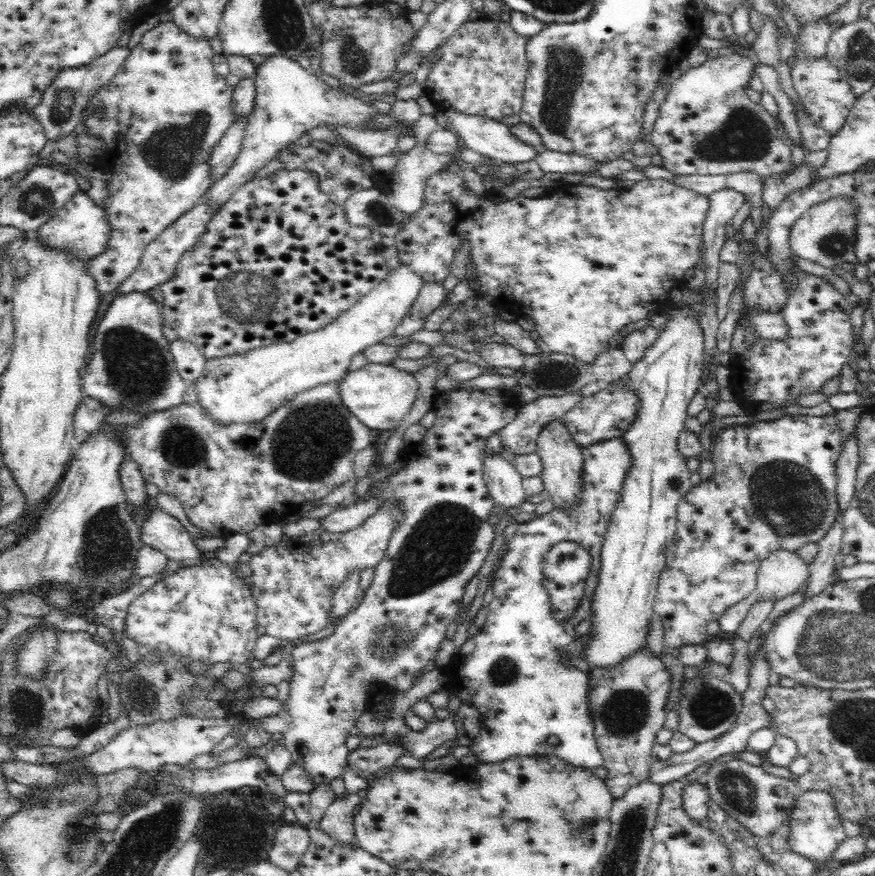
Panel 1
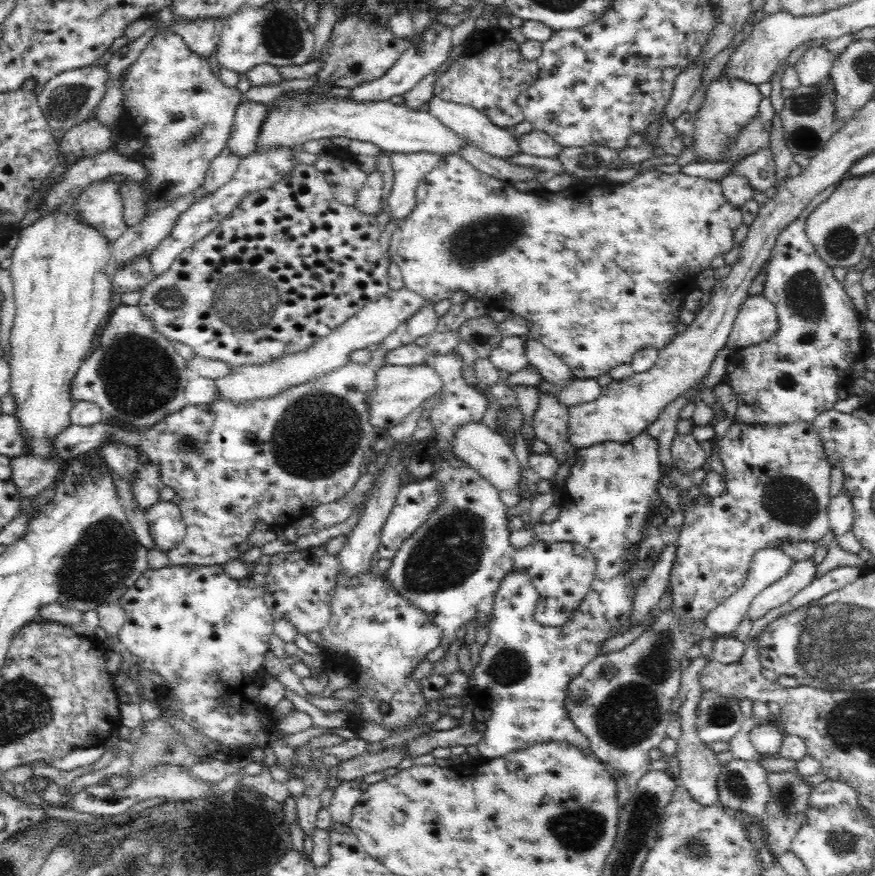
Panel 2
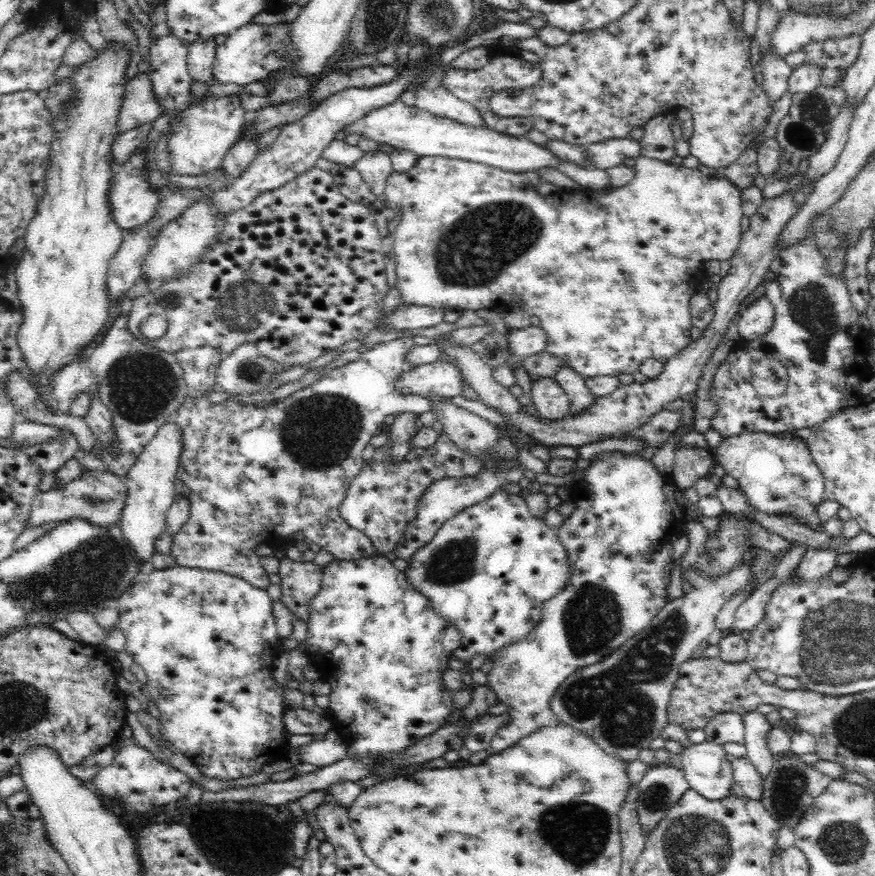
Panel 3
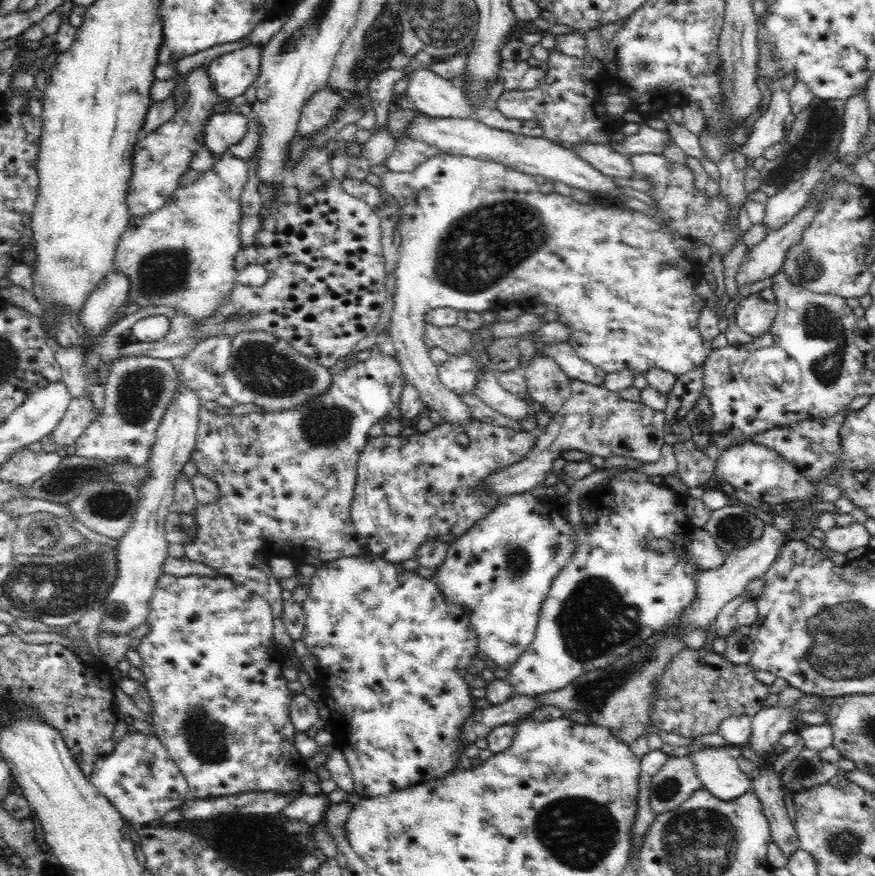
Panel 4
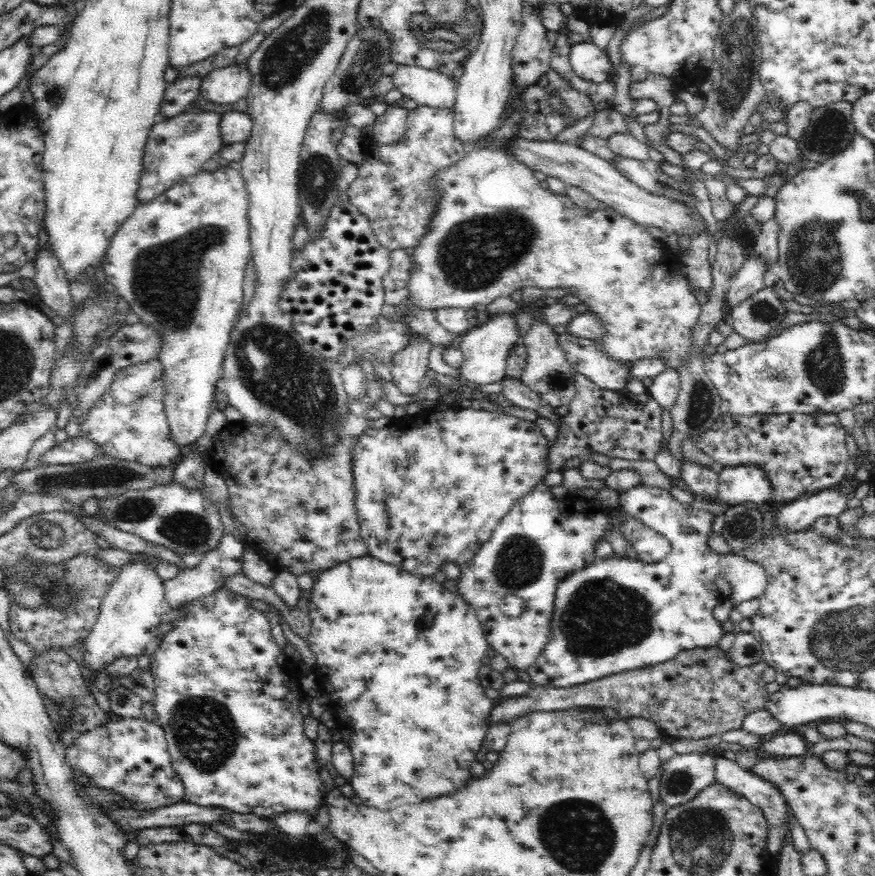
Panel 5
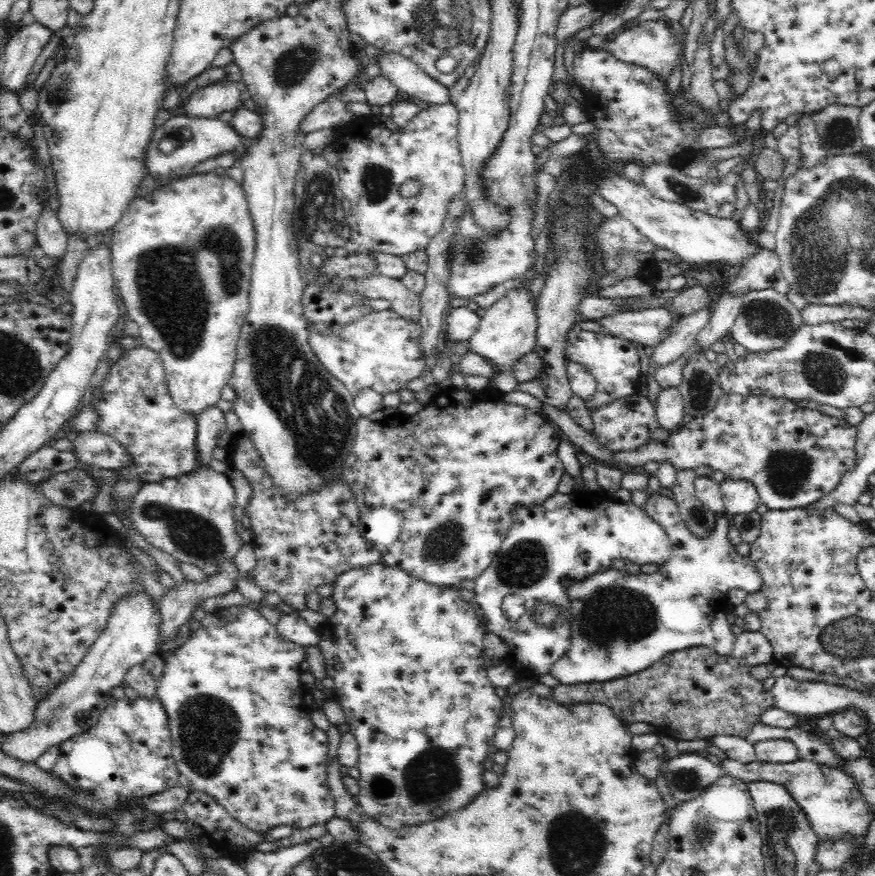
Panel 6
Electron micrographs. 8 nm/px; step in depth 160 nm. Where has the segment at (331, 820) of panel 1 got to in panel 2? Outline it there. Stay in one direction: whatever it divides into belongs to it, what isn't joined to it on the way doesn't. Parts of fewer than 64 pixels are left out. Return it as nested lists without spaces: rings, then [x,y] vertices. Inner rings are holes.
[[[342,781],[334,789],[334,794],[328,806],[333,823],[349,826],[355,804],[363,793],[363,788],[363,785],[354,783],[354,781]]]

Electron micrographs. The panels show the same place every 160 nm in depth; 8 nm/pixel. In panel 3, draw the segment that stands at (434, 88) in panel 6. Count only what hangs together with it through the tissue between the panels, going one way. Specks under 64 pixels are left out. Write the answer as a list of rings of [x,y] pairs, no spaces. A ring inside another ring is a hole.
[[[418,86],[414,88],[414,94],[416,95],[415,106],[420,110],[426,110],[434,116],[454,120],[463,126],[488,130],[482,115],[472,104],[459,100],[441,86],[434,92]]]

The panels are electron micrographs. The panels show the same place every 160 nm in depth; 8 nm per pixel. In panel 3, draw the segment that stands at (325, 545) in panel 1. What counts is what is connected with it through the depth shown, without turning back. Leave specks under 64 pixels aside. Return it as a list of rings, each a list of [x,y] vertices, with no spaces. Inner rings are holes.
[[[522,466],[520,468],[500,468],[496,470],[496,467],[491,469],[483,469],[478,474],[469,477],[444,477],[438,478],[436,482],[432,482],[422,494],[420,498],[416,498],[416,514],[414,518],[404,526],[404,532],[400,536],[400,540],[394,544],[392,552],[396,559],[402,558],[408,561],[412,554],[415,554],[415,550],[418,550],[420,546],[424,546],[424,542],[428,542],[428,538],[432,538],[432,534],[455,514],[458,514],[460,510],[468,508],[468,506],[474,506],[478,502],[482,502],[488,494],[494,494],[496,490],[500,489],[502,484],[512,484],[512,482],[519,482],[524,476],[529,475],[526,469]],[[286,556],[280,558],[280,566],[278,575],[282,582],[280,582],[280,589],[282,589],[282,596],[280,596],[279,603],[292,613],[296,620],[300,620],[308,624],[310,620],[310,610],[312,610],[312,600],[318,596],[322,586],[322,576],[324,568],[321,568],[313,562],[296,562]]]

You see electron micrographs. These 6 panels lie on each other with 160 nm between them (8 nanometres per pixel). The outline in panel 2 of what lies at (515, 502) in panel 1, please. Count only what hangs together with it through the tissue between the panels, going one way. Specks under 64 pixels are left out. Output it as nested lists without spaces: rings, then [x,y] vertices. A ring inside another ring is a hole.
[[[470,423],[462,425],[455,432],[454,451],[458,457],[463,458],[478,474],[492,483],[498,491],[528,488],[521,477],[521,466],[518,464],[513,449],[504,443],[502,435],[490,431],[483,423]]]

